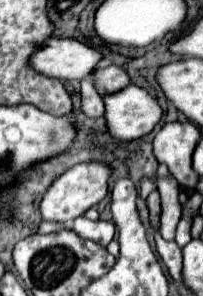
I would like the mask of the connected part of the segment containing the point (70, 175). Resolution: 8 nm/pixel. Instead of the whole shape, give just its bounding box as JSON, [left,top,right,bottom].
[40,162,112,222]

